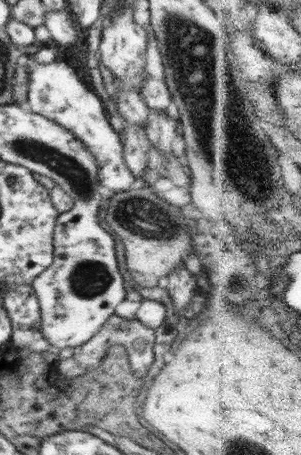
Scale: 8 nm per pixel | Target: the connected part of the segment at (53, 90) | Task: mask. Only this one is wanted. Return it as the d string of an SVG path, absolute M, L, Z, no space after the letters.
M23 57L23 61L30 73L29 90L26 100L34 113L40 114L62 126L78 140L84 142L98 163L98 177L103 187L115 193L125 190L129 186L136 186L136 180L125 165L123 144L118 133L108 122L108 113L96 92L91 91L84 81L81 81L76 69L67 62L54 60L42 64L33 57Z

